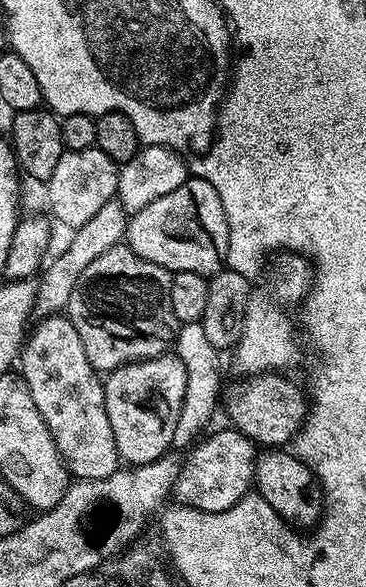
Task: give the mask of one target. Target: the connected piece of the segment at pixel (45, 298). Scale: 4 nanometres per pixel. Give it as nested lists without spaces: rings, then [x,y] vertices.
[[[111,201],[96,212],[92,221],[73,228],[71,235],[74,236],[71,237],[70,244],[54,260],[51,258],[41,272],[38,299],[34,302],[34,310],[39,316],[65,312],[66,302],[72,297],[72,289],[76,289],[76,281],[80,281],[80,273],[84,273],[84,269],[88,269],[88,265],[92,265],[92,261],[96,261],[100,253],[108,253],[108,249],[119,246],[125,240],[127,222],[127,211],[116,201]]]

